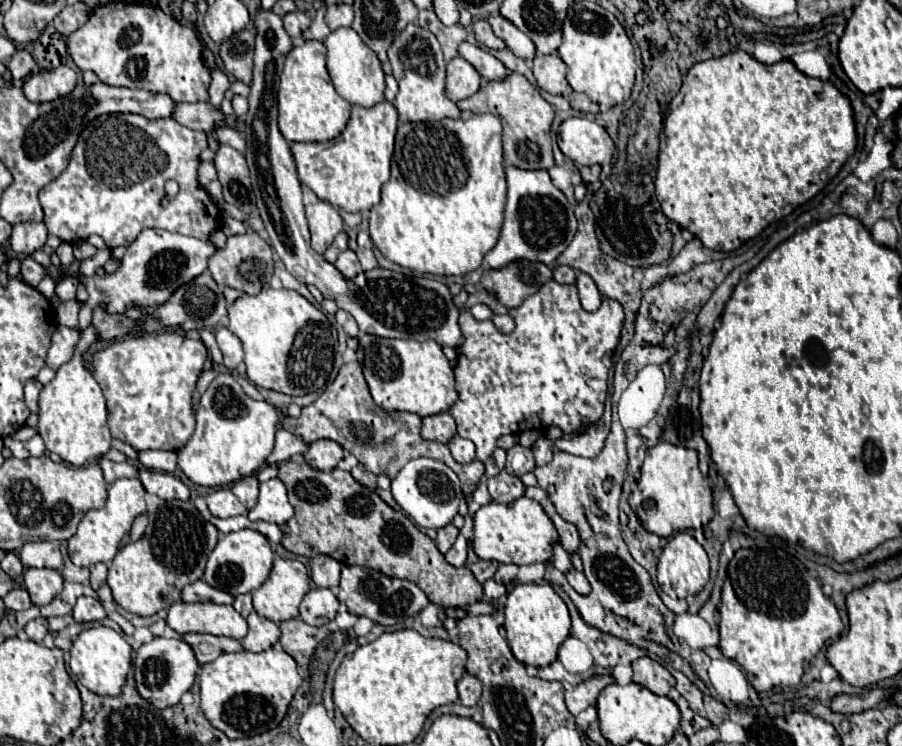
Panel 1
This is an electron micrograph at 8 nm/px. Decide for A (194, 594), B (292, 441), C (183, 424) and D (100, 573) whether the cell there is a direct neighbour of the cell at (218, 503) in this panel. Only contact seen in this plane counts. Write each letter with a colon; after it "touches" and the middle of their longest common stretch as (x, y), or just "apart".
A: apart
B: apart
C: apart
D: apart

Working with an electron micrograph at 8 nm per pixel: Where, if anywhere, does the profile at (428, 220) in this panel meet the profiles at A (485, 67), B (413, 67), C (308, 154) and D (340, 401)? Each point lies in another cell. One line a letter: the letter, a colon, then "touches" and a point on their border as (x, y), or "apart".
A: apart
B: touches (429, 121)
C: touches (390, 169)
D: apart

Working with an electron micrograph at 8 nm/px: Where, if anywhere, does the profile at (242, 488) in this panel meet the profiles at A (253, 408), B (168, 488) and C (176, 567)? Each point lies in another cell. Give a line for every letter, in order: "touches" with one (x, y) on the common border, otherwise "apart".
A: touches (241, 478)
B: apart
C: apart

